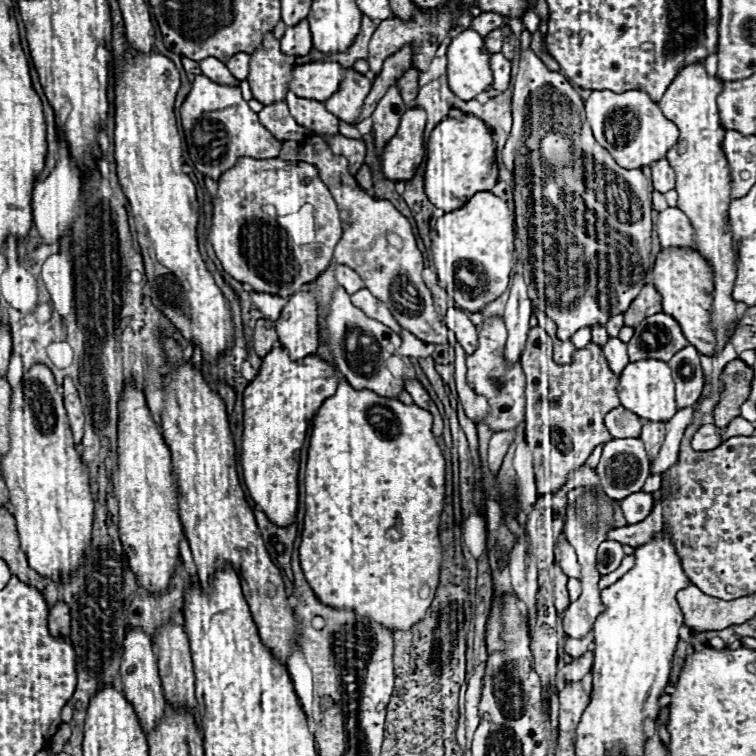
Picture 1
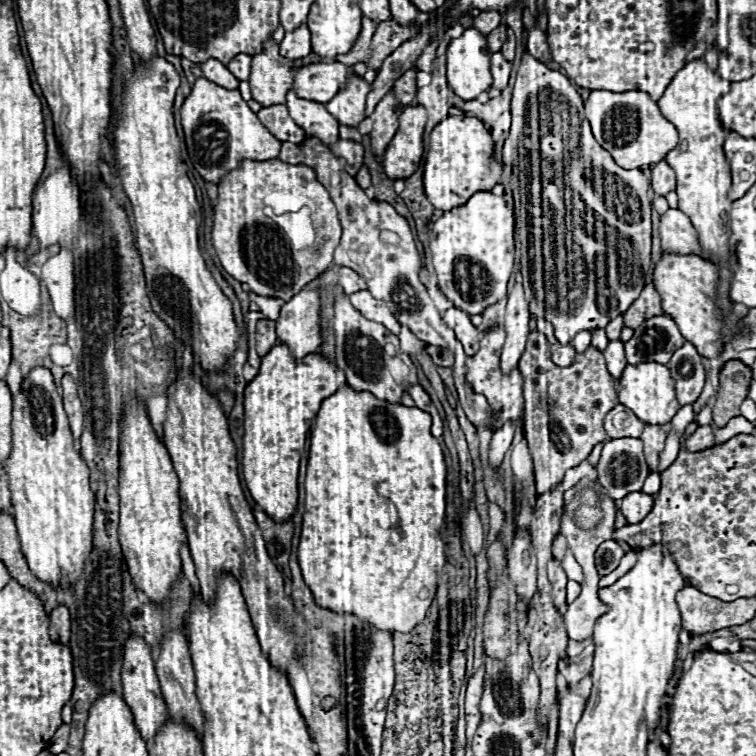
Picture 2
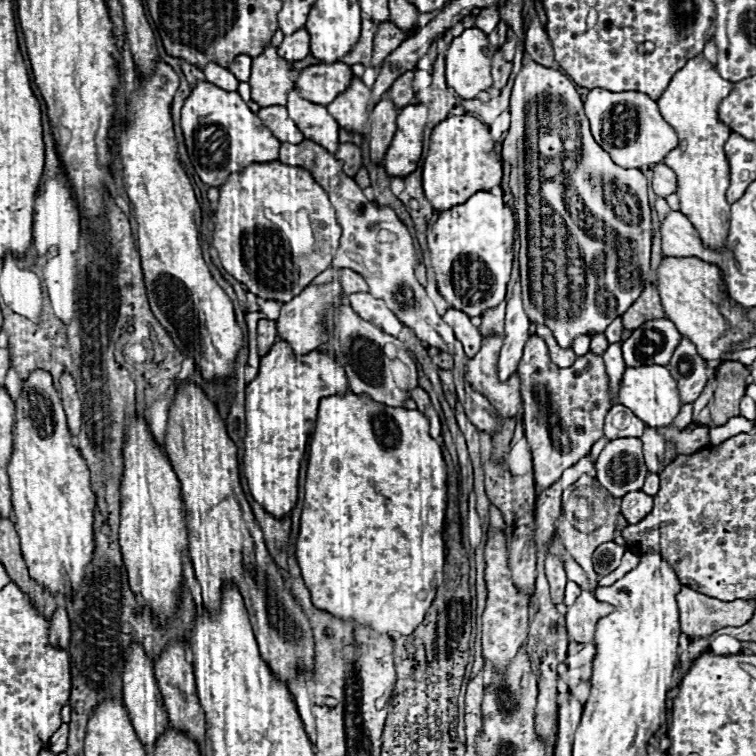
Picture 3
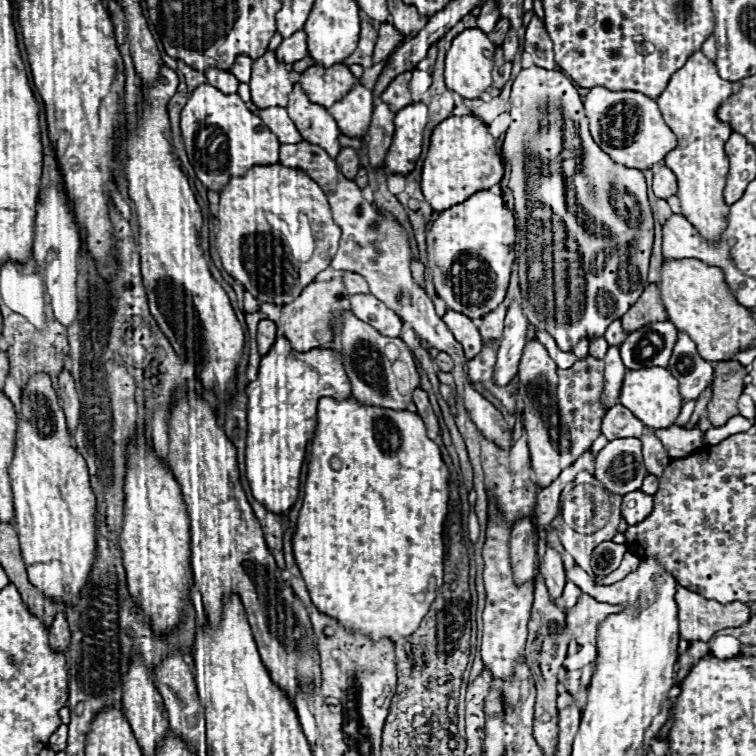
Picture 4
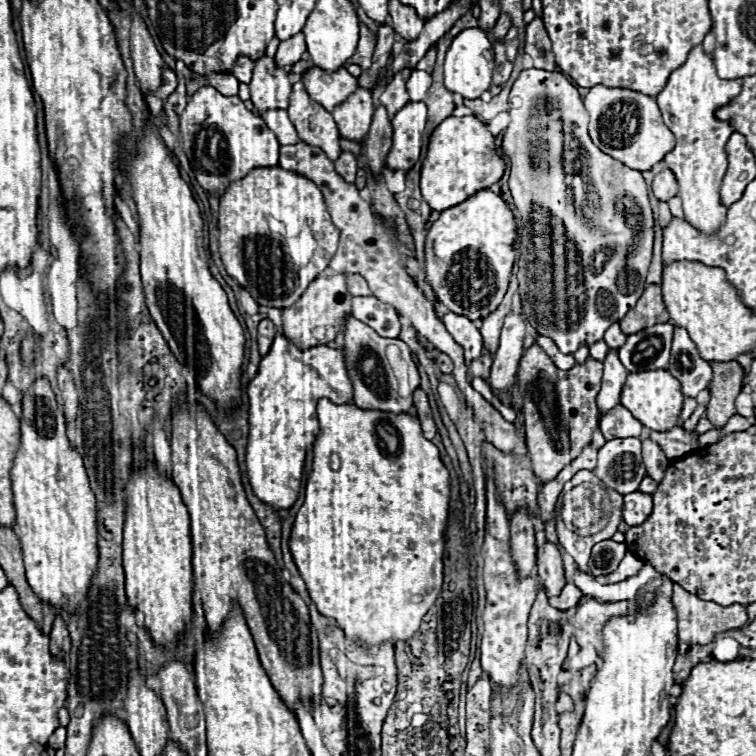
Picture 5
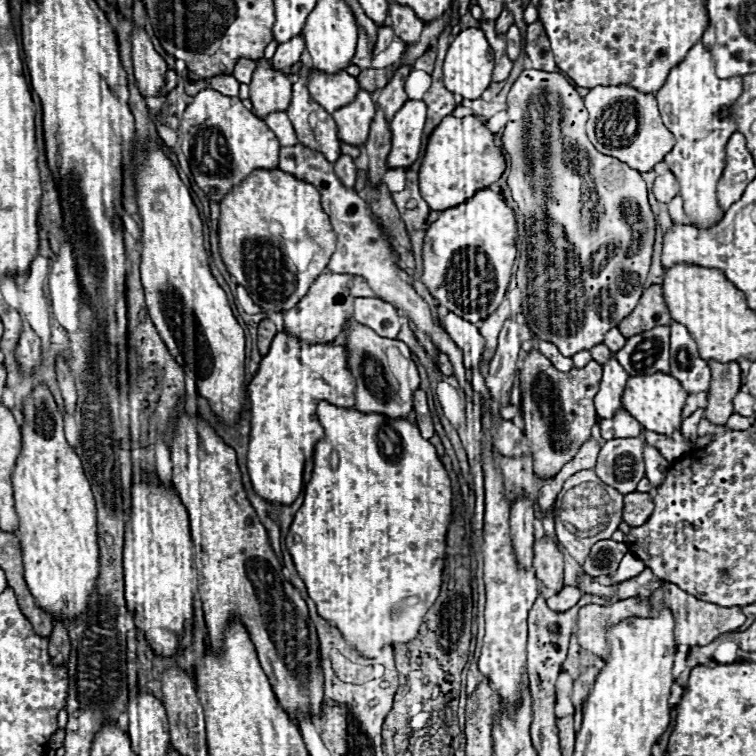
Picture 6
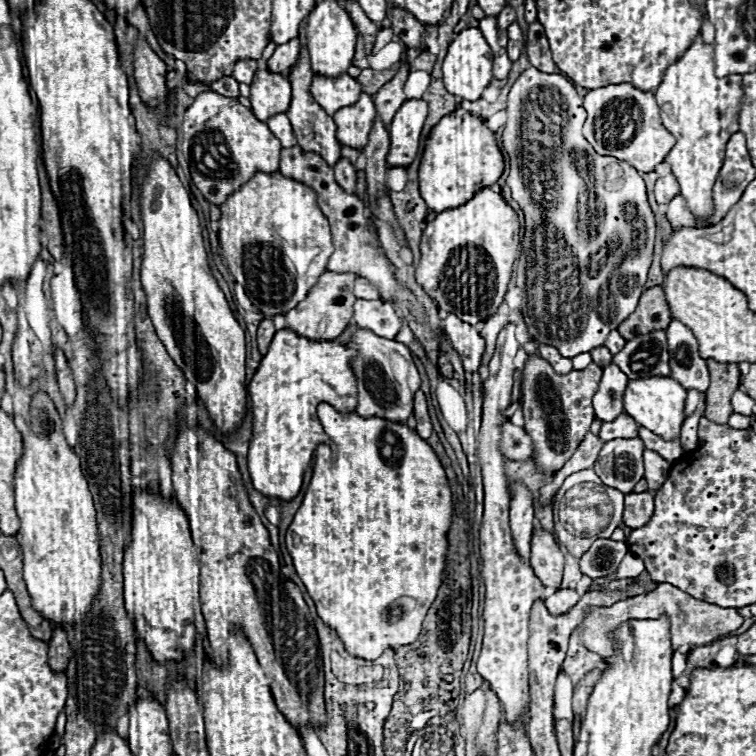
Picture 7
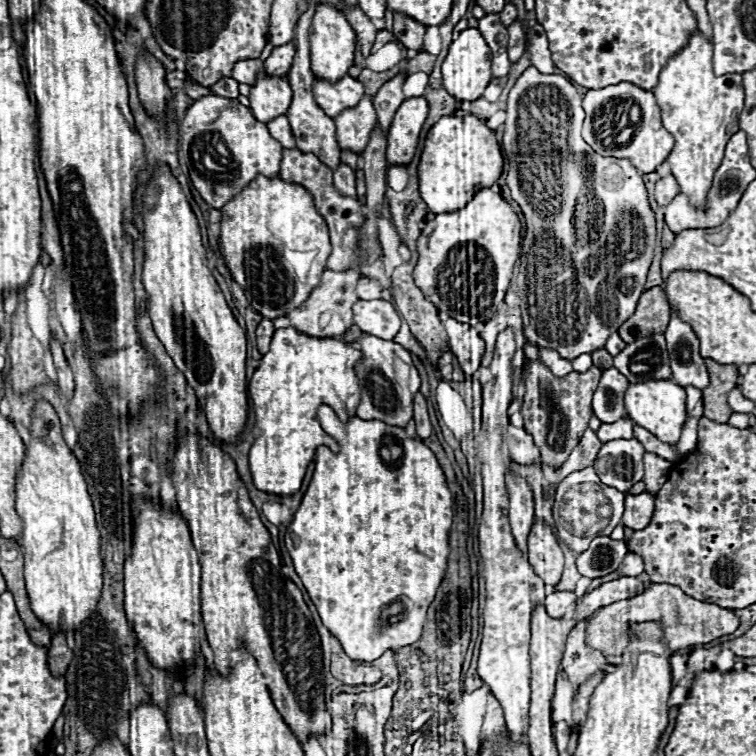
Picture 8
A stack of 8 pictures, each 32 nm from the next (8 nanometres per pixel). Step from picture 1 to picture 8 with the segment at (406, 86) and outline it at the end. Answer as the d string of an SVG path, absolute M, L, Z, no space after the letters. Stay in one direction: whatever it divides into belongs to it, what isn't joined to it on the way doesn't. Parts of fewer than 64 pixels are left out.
M398 74L392 80L388 80L372 98L374 102L374 110L378 114L378 124L382 128L382 132L386 134L390 128L390 122L398 110L398 106L404 102L404 94L402 94L402 84L404 84L406 76Z

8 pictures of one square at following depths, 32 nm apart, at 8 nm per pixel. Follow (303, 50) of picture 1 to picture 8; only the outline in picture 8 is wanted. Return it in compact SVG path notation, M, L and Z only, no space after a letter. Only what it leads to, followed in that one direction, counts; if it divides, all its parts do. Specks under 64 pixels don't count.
M284 44L272 50L272 54L264 60L264 72L268 76L286 76L294 58L294 44Z

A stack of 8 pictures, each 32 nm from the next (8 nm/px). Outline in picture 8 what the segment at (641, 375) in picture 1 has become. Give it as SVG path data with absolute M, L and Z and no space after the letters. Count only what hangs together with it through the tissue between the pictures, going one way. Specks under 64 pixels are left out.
M650 380L650 382L640 382L640 384L630 384L624 396L626 408L630 418L646 428L648 432L652 432L654 436L658 436L658 440L666 442L666 444L676 444L680 440L682 428L688 420L686 414L686 392L682 386L674 384L672 380Z

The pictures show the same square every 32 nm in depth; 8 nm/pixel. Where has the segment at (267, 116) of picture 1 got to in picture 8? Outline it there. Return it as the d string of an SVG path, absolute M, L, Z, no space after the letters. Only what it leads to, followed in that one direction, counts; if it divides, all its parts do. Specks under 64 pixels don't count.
M278 116L278 118L270 120L270 122L268 122L268 130L270 130L270 134L272 134L284 148L294 148L294 146L296 146L286 116Z

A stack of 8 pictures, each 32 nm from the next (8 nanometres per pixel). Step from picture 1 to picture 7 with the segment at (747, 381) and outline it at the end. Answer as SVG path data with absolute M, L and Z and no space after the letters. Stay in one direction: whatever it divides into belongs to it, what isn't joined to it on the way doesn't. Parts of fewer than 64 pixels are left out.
M706 360L706 364L710 368L710 388L704 392L704 416L716 424L726 424L732 414L730 396L740 386L738 364L718 364L716 360Z

